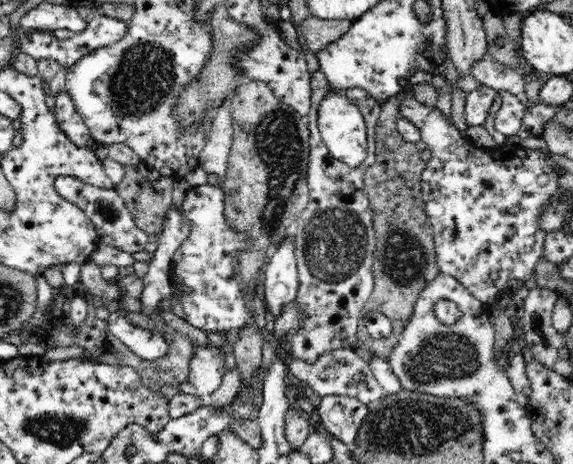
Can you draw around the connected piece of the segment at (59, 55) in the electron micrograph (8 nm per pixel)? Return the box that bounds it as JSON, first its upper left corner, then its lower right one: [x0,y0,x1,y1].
[17,16,127,67]

